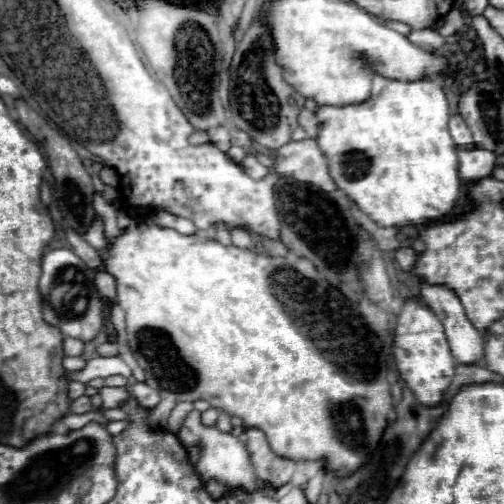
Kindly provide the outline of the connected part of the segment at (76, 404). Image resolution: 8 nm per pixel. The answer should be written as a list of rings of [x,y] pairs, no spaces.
[[[82,395],[82,397],[74,399],[72,405],[70,405],[70,411],[72,413],[88,413],[88,411],[92,411],[92,397]]]

